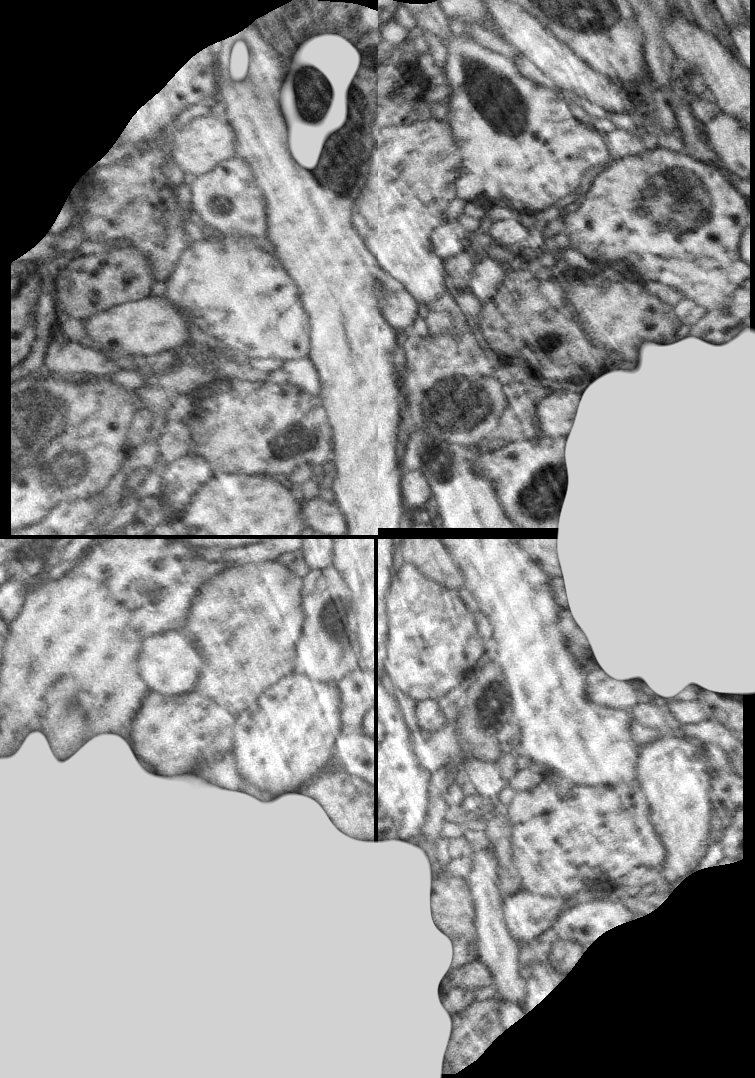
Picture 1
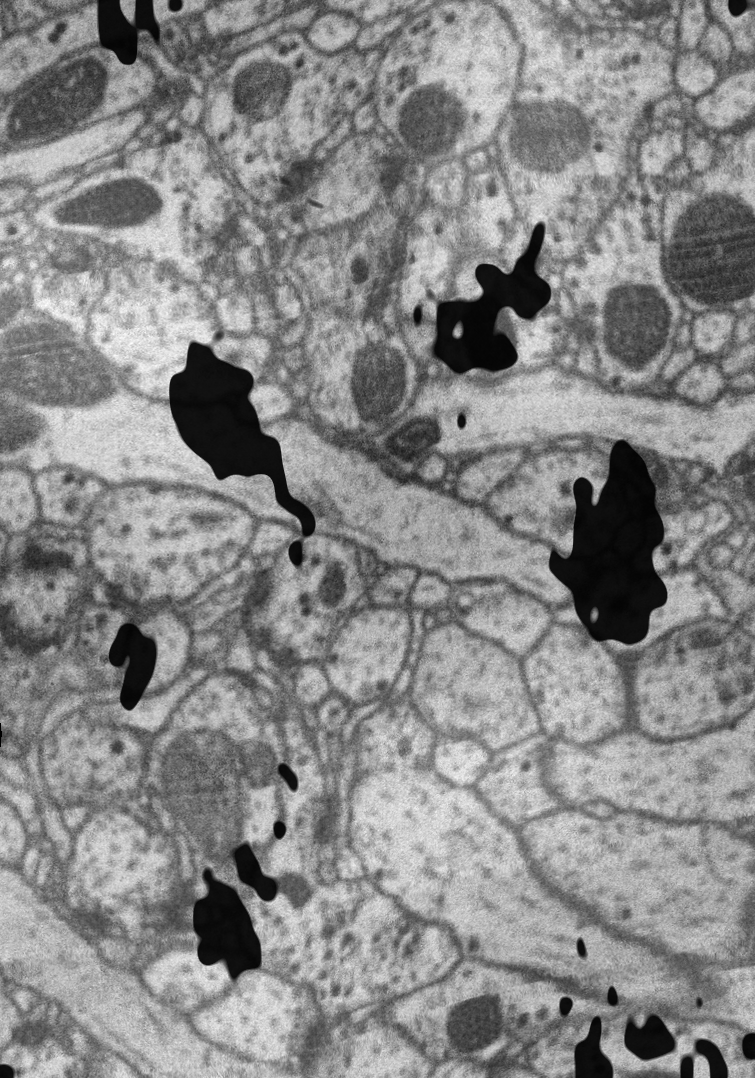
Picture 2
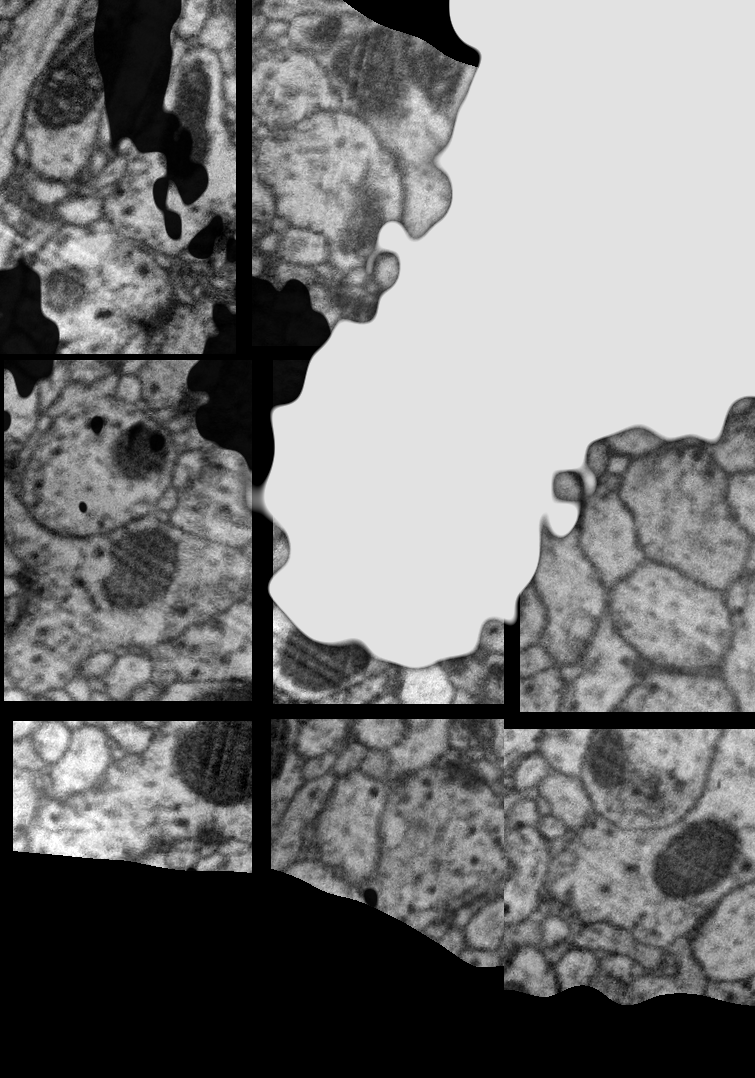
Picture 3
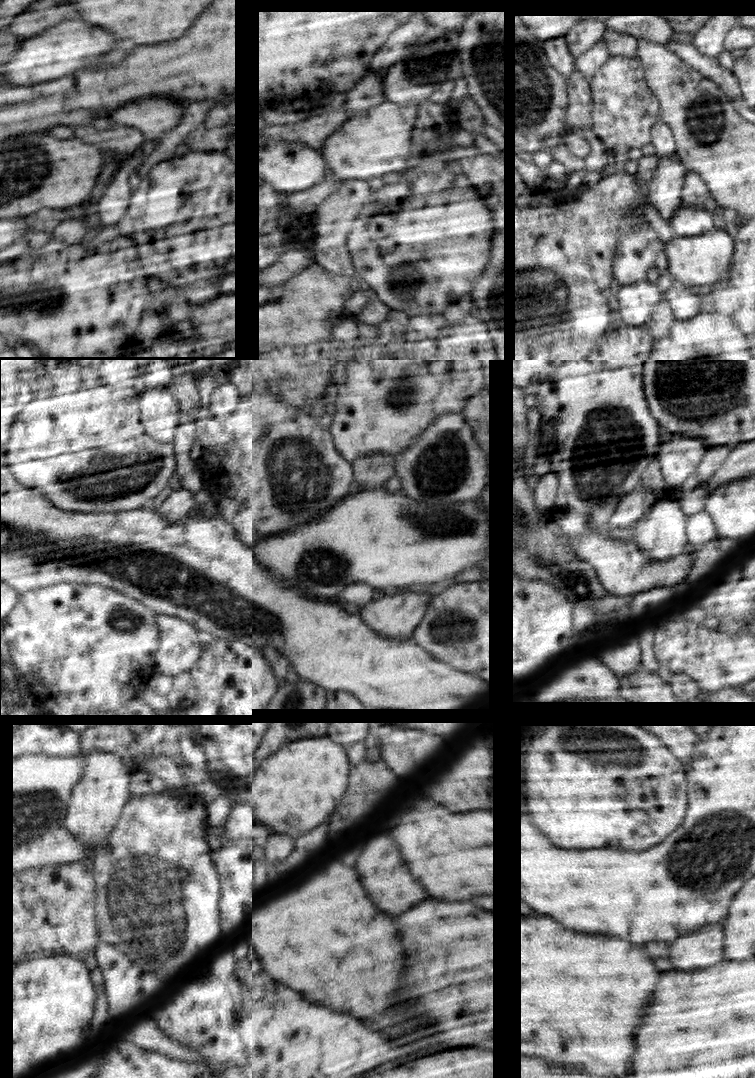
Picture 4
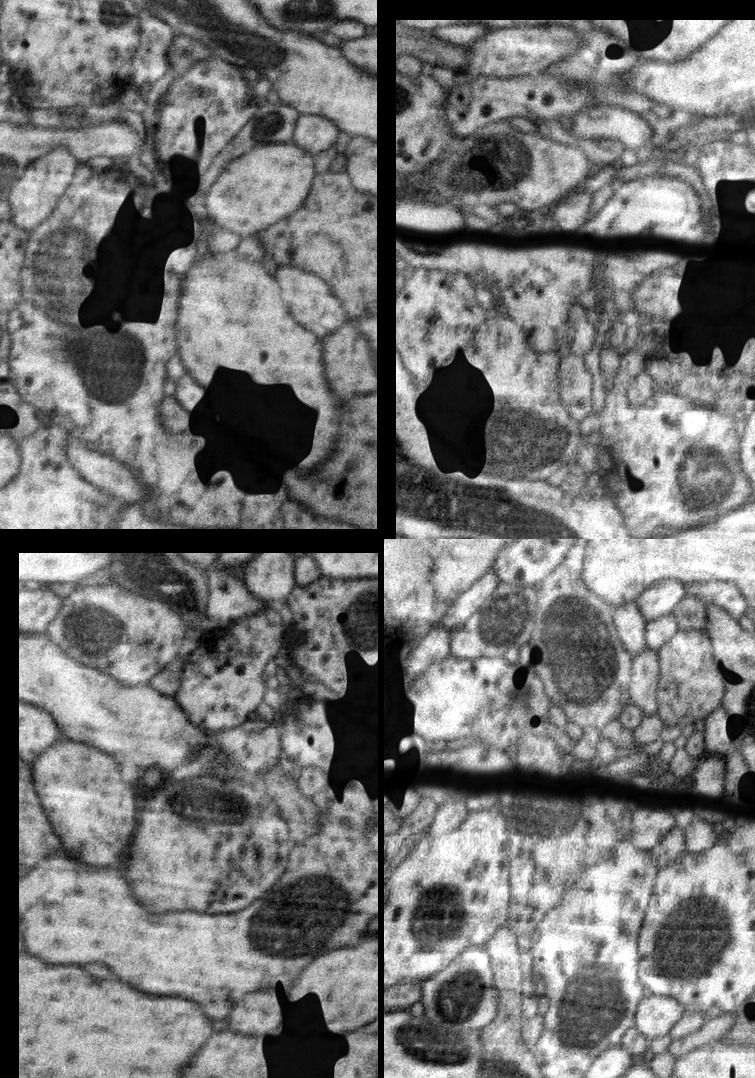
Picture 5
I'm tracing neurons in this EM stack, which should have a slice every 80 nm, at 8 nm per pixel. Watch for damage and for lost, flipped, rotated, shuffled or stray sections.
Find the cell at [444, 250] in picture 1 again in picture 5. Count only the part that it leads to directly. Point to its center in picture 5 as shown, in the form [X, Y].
[575, 384]

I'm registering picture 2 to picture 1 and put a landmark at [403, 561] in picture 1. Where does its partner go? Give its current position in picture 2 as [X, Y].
[484, 497]

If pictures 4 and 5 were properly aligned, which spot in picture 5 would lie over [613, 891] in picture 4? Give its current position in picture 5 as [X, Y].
[195, 951]

